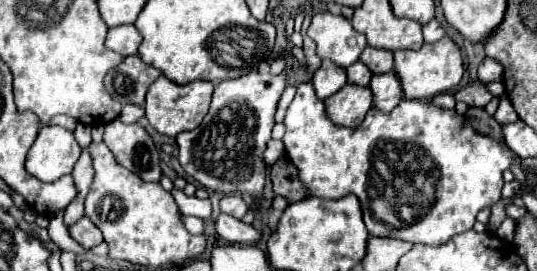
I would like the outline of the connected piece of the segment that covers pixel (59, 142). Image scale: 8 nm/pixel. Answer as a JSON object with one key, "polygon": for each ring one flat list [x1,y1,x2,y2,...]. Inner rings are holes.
{"polygon":[[42,126,26,158,26,170,42,182,54,182,72,172,82,148,74,134,60,126]]}

